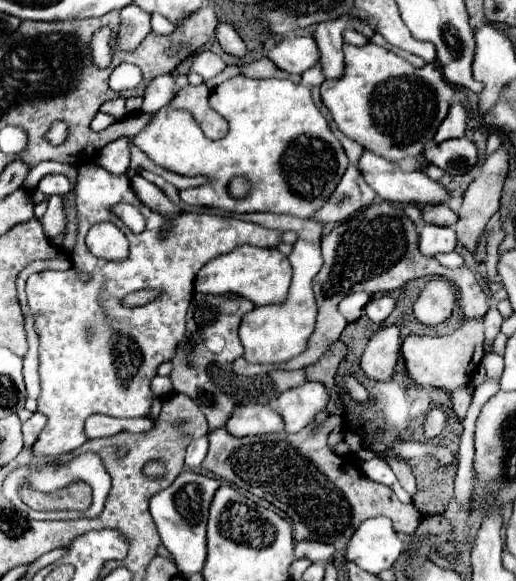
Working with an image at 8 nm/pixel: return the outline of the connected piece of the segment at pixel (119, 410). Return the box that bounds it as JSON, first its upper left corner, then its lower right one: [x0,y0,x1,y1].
[26,164,282,456]

